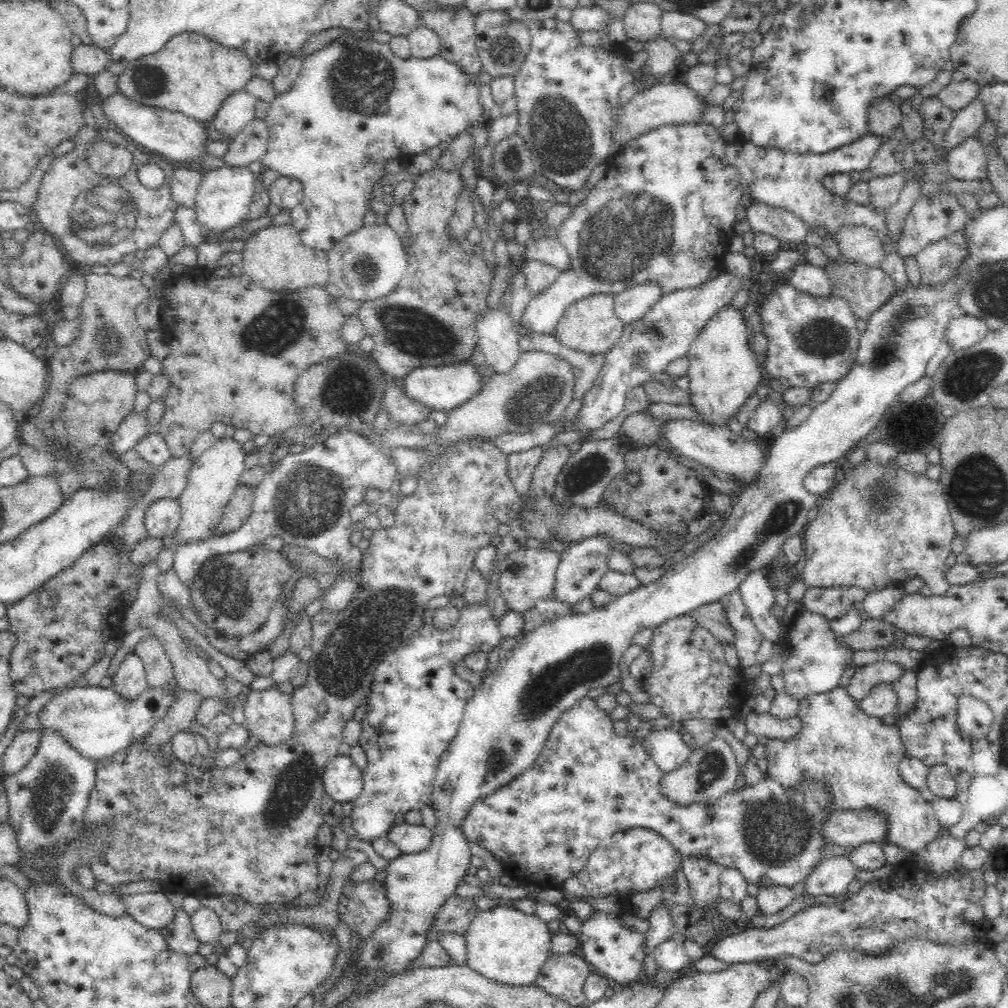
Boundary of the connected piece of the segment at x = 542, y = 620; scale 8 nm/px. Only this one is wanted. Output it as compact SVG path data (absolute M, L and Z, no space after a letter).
M554 594L546 596L542 600L536 600L534 608L530 608L523 613L524 628L522 628L519 636L526 637L540 626L570 615L572 612L571 605L559 600Z

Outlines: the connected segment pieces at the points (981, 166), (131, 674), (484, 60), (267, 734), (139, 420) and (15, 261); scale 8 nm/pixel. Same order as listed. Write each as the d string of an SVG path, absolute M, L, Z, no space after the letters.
M976 135L968 136L947 152L950 173L959 180L986 180L987 153Z
M134 653L126 657L111 677L111 688L125 702L134 702L148 687L142 661Z
M509 9L482 11L476 14L475 47L482 72L494 78L513 76L526 60L530 46L529 28L522 21L512 19Z
M274 684L264 690L251 689L239 720L266 746L280 746L293 735L295 728L291 697Z
M132 412L120 424L119 427L113 432L111 441L107 444L107 450L111 454L124 454L131 450L142 438L148 433L147 424L145 419L145 412L141 415L136 415Z
M43 230L30 234L29 241L23 247L25 249L23 255L12 258L12 262L8 265L11 284L21 297L23 296L36 304L48 302L59 289L58 286L69 276L74 265L64 258L57 240Z

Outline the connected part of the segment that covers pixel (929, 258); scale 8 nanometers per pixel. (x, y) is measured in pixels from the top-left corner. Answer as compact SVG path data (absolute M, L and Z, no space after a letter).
M964 230L949 238L928 246L915 255L921 272L921 282L935 285L949 279L965 257L966 239L962 237Z

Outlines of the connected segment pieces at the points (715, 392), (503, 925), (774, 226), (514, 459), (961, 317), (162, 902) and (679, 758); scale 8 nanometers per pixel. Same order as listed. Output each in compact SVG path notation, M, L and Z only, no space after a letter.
M727 304L708 320L689 346L690 402L698 409L702 421L710 425L726 425L730 416L736 414L762 382L762 368L750 348L752 330L746 321L742 309Z
M496 906L480 911L463 934L466 947L465 964L496 984L530 986L551 956L550 935L546 923L537 915L526 915L514 907Z
M760 201L747 207L746 219L754 232L762 232L784 244L804 243L809 227L784 208L778 208Z
M540 446L506 456L508 478L521 498L529 489L529 484L542 456L544 456L544 451Z
M959 313L950 320L946 328L945 340L948 341L951 351L960 350L970 348L970 345L982 340L990 331L988 323L982 318Z
M162 892L128 894L120 897L125 906L125 914L144 928L161 930L175 917L176 909Z
M670 728L660 732L650 732L642 745L664 773L674 771L682 764L686 764L691 753L690 745L682 741L679 732L674 732Z

